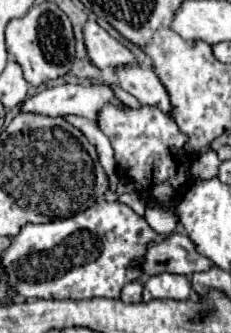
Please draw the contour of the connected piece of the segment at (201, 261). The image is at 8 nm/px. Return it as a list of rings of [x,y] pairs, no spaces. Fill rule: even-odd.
[[[172,232],[170,236],[162,238],[162,242],[148,242],[142,262],[134,264],[142,268],[142,276],[158,276],[158,274],[182,274],[190,276],[194,272],[202,272],[210,268],[210,260],[202,258],[190,238],[180,232]]]

